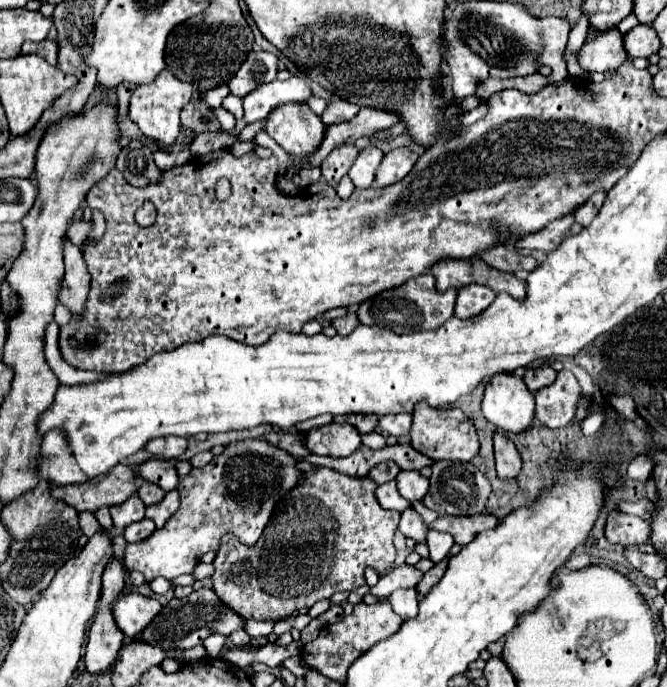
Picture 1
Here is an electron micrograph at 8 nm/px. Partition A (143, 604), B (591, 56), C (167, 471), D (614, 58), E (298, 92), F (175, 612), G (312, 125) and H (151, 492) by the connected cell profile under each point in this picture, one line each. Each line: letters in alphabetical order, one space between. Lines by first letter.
A
B D
C
E
F
G
H

